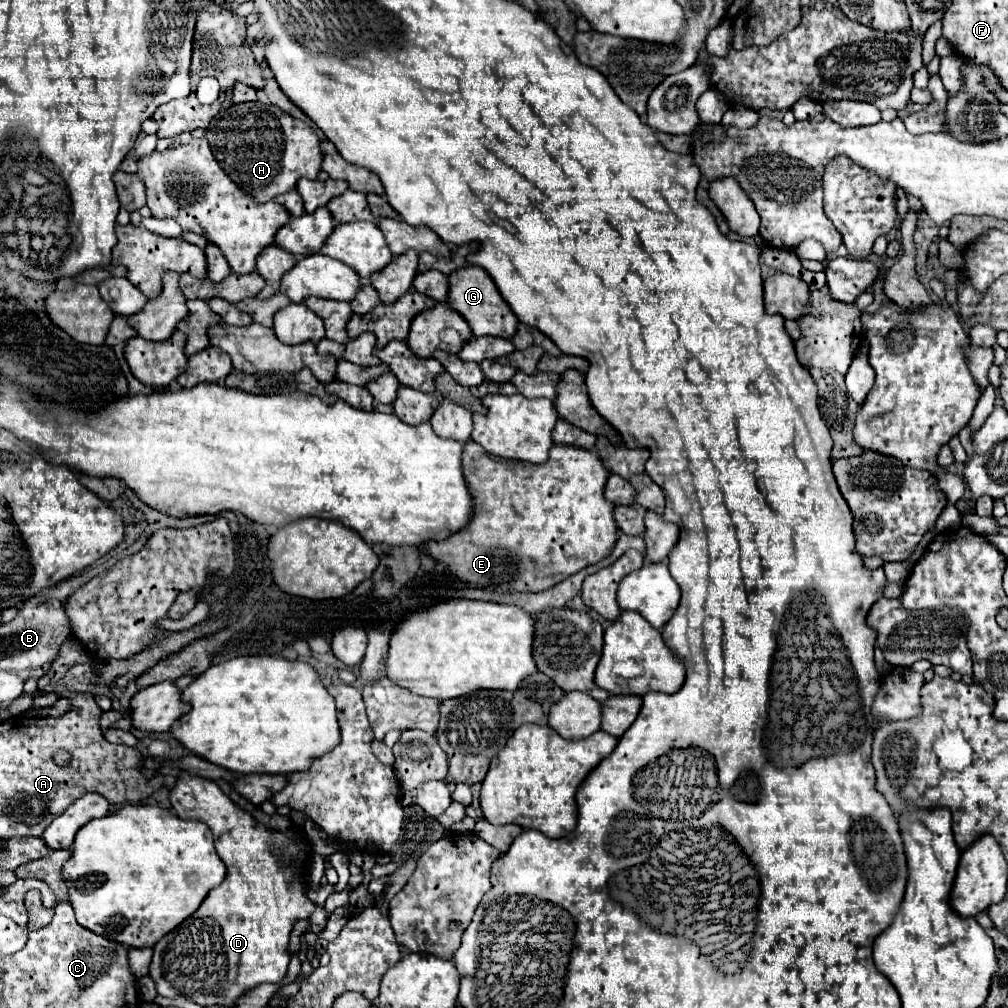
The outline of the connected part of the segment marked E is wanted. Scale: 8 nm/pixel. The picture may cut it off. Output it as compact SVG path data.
M469 440L463 446L463 476L473 498L471 520L453 536L431 540L423 546L433 560L443 562L463 584L493 588L499 594L543 592L581 568L609 556L617 542L617 526L613 520L615 506L603 496L609 470L601 464L595 450L553 446L547 464L501 462L501 458L493 460L477 442Z

